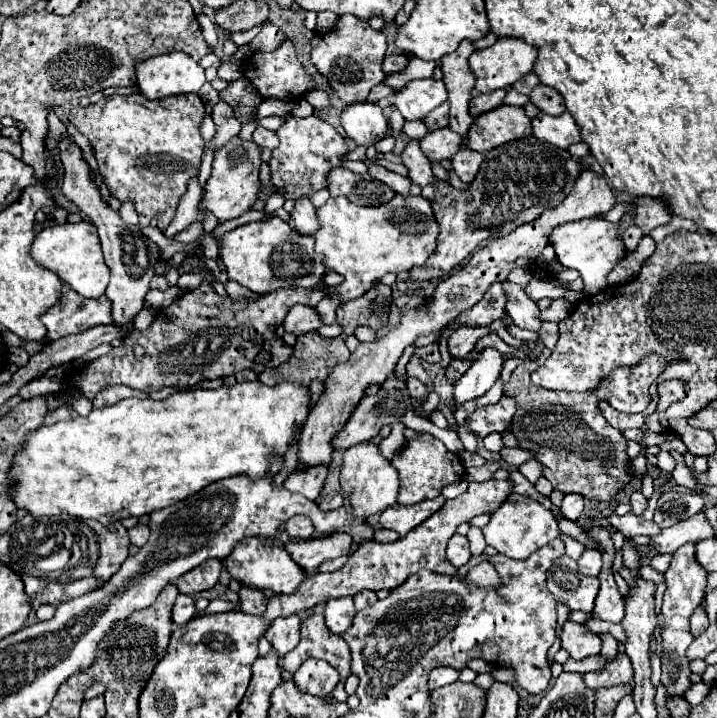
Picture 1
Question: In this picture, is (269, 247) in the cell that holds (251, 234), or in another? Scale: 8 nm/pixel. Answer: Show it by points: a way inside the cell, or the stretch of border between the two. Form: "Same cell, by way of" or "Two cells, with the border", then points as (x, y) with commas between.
Same cell, by way of (253, 250)

